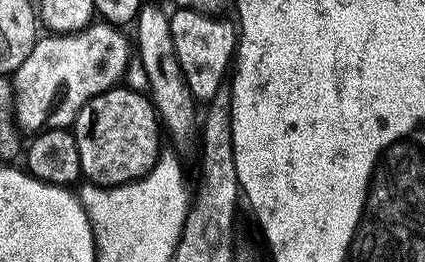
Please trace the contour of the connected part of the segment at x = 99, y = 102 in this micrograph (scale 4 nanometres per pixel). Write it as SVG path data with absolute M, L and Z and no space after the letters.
M126 85L113 86L89 100L77 113L73 130L77 153L81 153L82 178L99 187L132 183L147 175L161 154L161 124L155 106L143 91L133 91Z

